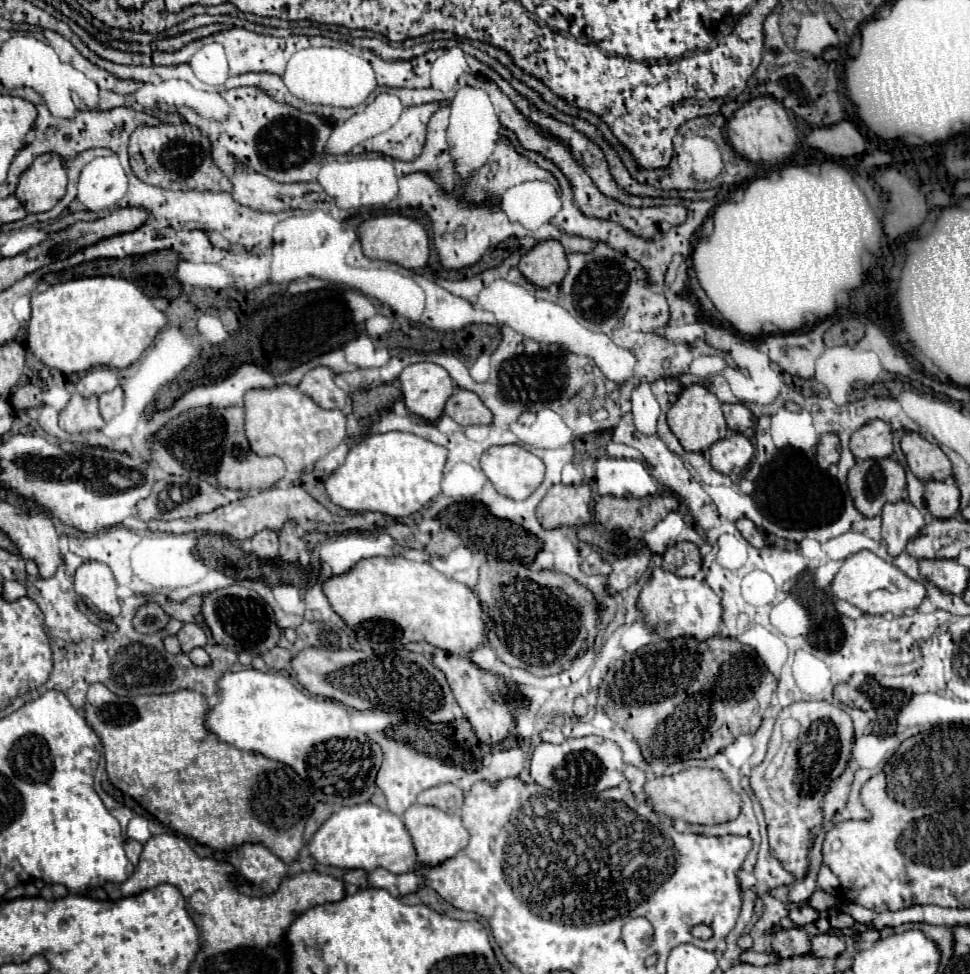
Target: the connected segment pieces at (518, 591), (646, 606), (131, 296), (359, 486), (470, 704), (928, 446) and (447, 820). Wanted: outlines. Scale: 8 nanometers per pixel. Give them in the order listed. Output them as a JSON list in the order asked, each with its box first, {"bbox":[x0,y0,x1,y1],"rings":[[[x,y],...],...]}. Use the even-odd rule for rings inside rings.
[{"bbox":[474,555,598,675],"rings":[[[488,555],[474,591],[494,621],[488,631],[490,647],[510,667],[522,667],[534,675],[564,671],[596,637],[598,609],[592,593],[568,575],[530,571]]]},{"bbox":[638,567,722,641],"rings":[[[660,567],[652,569],[650,579],[642,587],[638,597],[638,611],[642,613],[646,627],[654,629],[662,639],[694,637],[696,641],[706,641],[720,635],[722,603],[720,597],[708,587],[708,583],[694,577],[678,577]]]},{"bbox":[28,277,168,375],"rings":[[[86,277],[64,281],[32,297],[28,349],[64,375],[92,367],[130,367],[154,341],[168,319],[136,285],[122,277]]]},{"bbox":[326,433,448,519],"rings":[[[378,433],[354,445],[342,467],[326,481],[328,497],[348,511],[380,511],[394,519],[408,517],[426,507],[438,493],[448,451],[412,433]]]},{"bbox":[432,651,524,747],"rings":[[[436,651],[432,663],[444,671],[458,705],[462,707],[464,715],[468,717],[474,733],[478,735],[478,739],[482,743],[494,747],[516,733],[516,711],[524,703],[524,695],[518,691],[516,683],[512,683],[510,679],[506,679],[498,673],[480,669],[466,657],[462,659],[462,657],[450,655],[446,651]],[[506,691],[508,691],[508,701],[506,701]]]},{"bbox":[902,433,952,481],"rings":[[[906,433],[902,437],[902,451],[910,471],[920,481],[944,481],[952,475],[952,463],[936,443],[926,441],[918,433]]]},{"bbox":[404,805,468,867],"rings":[[[412,805],[404,813],[404,825],[412,837],[414,849],[416,849],[416,861],[422,867],[436,867],[444,863],[446,859],[454,857],[460,849],[468,845],[468,831],[462,825],[460,817],[452,817],[436,807],[424,807],[424,805]]]}]

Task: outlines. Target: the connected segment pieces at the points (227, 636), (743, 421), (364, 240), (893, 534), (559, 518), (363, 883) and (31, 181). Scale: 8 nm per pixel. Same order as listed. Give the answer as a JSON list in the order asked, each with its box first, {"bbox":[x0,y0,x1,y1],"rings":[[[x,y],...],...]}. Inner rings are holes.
[{"bbox":[202,585,282,657],"rings":[[[232,585],[206,595],[202,615],[212,631],[214,641],[226,649],[232,649],[234,653],[240,653],[244,649],[250,655],[262,657],[266,651],[278,645],[278,639],[282,635],[280,627],[274,621],[272,607],[256,591],[250,591],[240,585]]]},{"bbox":[726,403,754,433],"rings":[[[736,403],[736,405],[730,405],[730,411],[726,413],[726,423],[732,431],[744,433],[754,427],[754,415],[750,413],[750,409],[746,405]]]},{"bbox":[358,215,430,269],"rings":[[[380,215],[374,219],[368,219],[360,223],[358,239],[362,245],[362,253],[368,259],[380,259],[388,263],[396,263],[406,269],[422,269],[428,263],[430,247],[428,247],[428,235],[422,229],[422,225],[416,219],[402,217],[402,215]]]},{"bbox":[882,503,924,557],"rings":[[[886,503],[882,509],[882,539],[888,545],[888,553],[892,553],[892,557],[900,555],[924,523],[924,515],[912,503]]]},{"bbox":[536,485,590,529],"rings":[[[554,485],[540,501],[536,517],[544,529],[580,527],[590,523],[590,487],[588,485]]]},{"bbox":[344,869,368,889],"rings":[[[364,869],[346,871],[344,883],[352,883],[352,885],[358,885],[358,889],[366,889],[368,887],[368,873]]]},{"bbox":[16,153,66,213],"rings":[[[46,153],[20,175],[16,197],[28,213],[50,211],[66,193],[66,167],[58,155]]]}]

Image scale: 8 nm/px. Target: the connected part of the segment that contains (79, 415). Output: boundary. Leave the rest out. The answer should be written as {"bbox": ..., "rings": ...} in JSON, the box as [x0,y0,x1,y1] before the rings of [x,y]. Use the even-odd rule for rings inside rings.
{"bbox":[60,393,104,433],"rings":[[[74,393],[66,409],[60,413],[60,427],[66,433],[102,429],[104,419],[98,411],[98,397],[82,397],[80,393]]]}

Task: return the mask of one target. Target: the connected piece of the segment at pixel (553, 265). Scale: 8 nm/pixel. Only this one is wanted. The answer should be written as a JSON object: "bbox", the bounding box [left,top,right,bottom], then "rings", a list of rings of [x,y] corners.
{"bbox":[518,239,568,287],"rings":[[[550,239],[536,243],[530,251],[526,251],[518,263],[518,269],[532,285],[550,287],[564,279],[568,271],[568,259],[564,247]]]}

